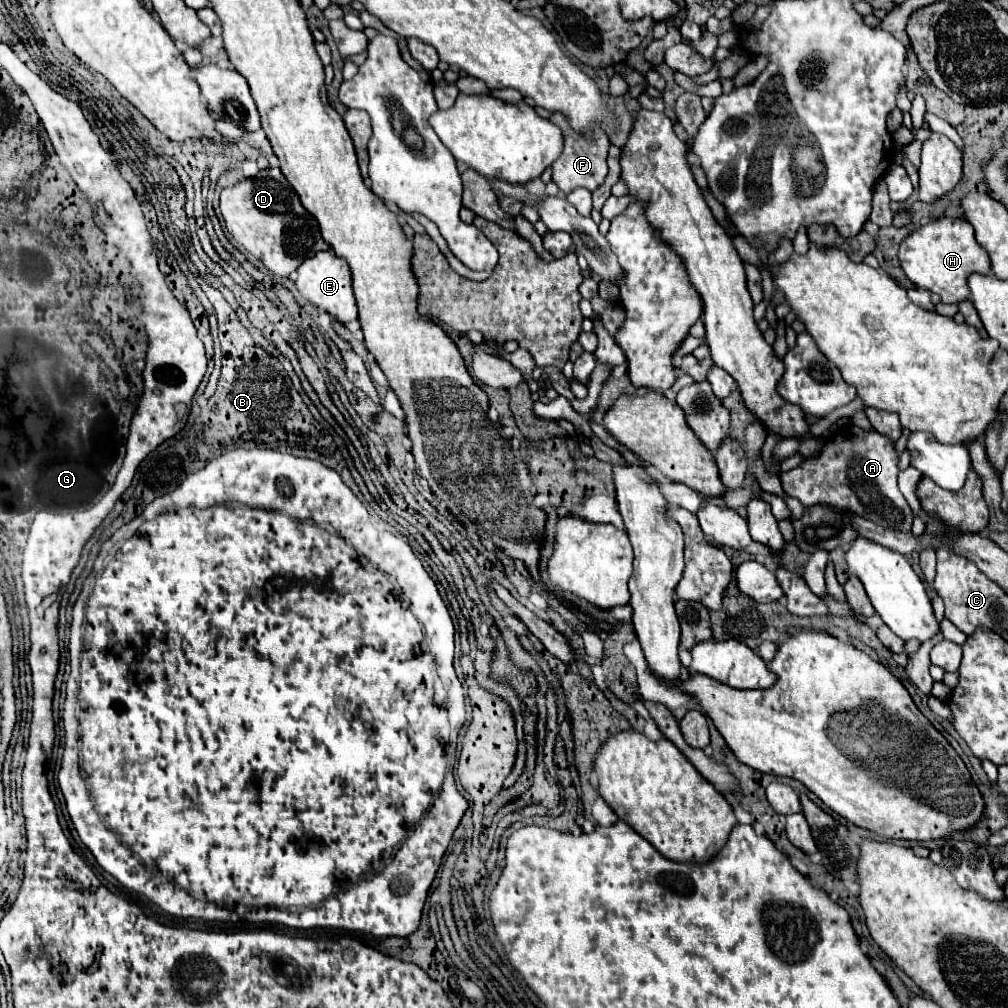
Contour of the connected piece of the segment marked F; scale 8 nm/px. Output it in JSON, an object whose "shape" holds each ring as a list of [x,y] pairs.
{"shape":[[[553,113],[549,117],[549,121],[555,123],[563,131],[563,139],[565,139],[565,147],[563,147],[561,157],[551,165],[553,181],[557,183],[557,187],[563,193],[571,193],[577,187],[585,187],[589,191],[595,191],[607,177],[607,163],[605,163],[605,159],[607,159],[609,139],[605,137],[605,133],[597,133],[595,143],[589,145],[583,137],[577,137],[577,133],[573,133],[573,129],[569,129],[569,125],[567,125],[567,121],[565,121],[565,117],[561,113]]]}

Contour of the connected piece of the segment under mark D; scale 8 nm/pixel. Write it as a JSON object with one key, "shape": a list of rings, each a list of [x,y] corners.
{"shape":[[[261,169],[255,177],[251,179],[243,179],[237,181],[231,187],[225,187],[221,191],[221,215],[225,221],[227,231],[233,235],[233,239],[253,257],[261,259],[261,263],[265,265],[265,269],[273,275],[279,277],[289,277],[305,259],[313,257],[319,251],[329,251],[329,245],[323,241],[321,233],[319,233],[319,225],[315,221],[315,217],[311,217],[309,211],[303,209],[299,195],[291,189],[291,185],[287,183],[287,179],[283,177],[281,169]]]}

